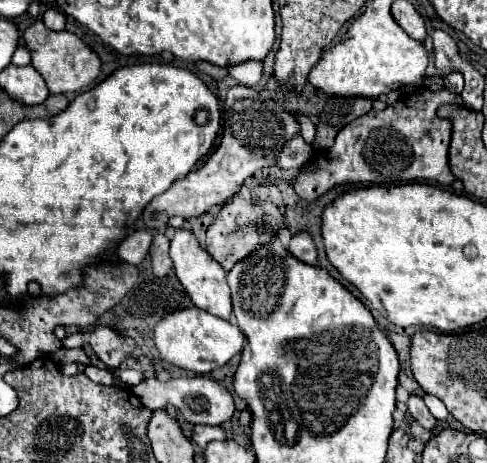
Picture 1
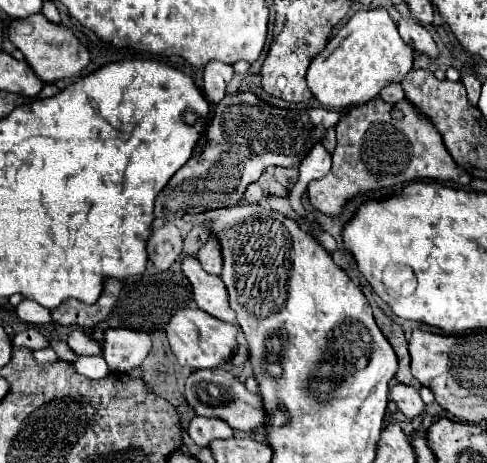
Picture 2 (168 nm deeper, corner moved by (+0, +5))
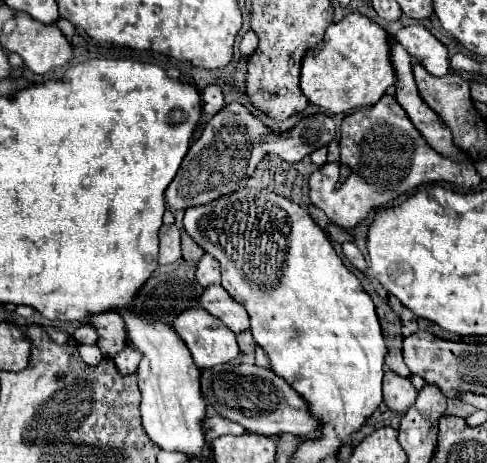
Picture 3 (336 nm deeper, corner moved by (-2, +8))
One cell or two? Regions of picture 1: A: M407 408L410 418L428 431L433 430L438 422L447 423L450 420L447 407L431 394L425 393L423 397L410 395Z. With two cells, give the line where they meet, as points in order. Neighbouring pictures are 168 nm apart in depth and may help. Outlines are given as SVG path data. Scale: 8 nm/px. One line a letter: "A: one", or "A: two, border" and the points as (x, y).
A: two, border (423, 397), (426, 408), (439, 421)

